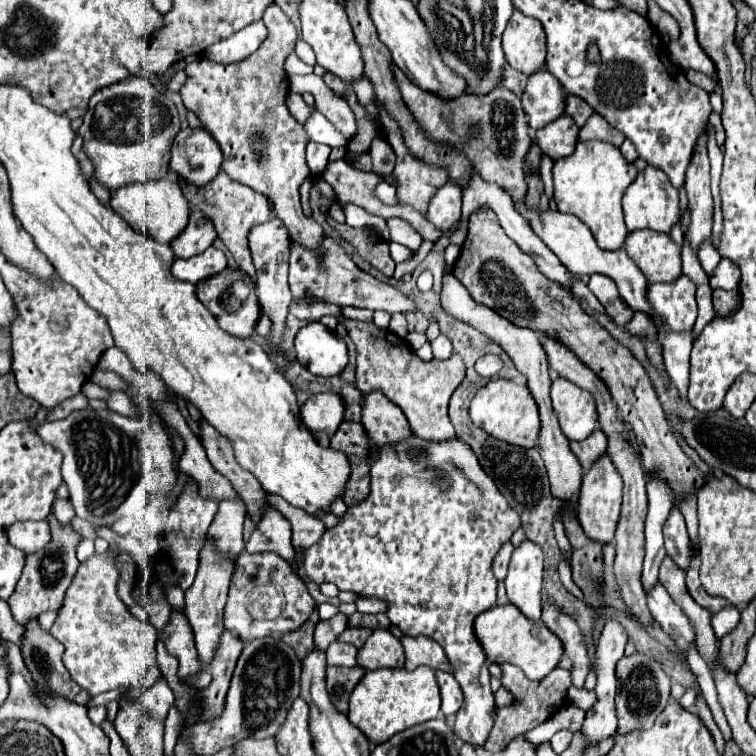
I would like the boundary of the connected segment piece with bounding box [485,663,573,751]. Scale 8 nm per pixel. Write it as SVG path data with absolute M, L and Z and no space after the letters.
M499 663L501 667L501 681L503 687L513 695L513 703L509 707L497 709L495 717L495 727L485 743L487 751L503 751L507 743L511 743L515 737L525 735L525 731L535 729L543 721L547 721L557 709L561 709L567 703L567 689L573 685L571 683L571 673L565 669L555 669L551 675L547 675L543 681L531 681L527 679L519 667L511 663Z

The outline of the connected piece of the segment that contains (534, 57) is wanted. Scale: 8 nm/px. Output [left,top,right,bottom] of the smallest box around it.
[503,9,547,77]

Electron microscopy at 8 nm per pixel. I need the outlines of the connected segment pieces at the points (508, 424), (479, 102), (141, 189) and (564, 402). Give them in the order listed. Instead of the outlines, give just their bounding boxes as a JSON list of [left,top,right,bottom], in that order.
[[469,379,541,449],[395,67,531,199],[111,181,189,243],[551,377,597,441]]

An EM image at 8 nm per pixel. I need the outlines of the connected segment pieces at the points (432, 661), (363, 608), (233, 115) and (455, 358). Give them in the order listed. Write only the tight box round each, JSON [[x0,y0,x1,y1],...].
[[401,635,453,673],[355,597,387,613],[181,3,323,249],[341,319,465,441]]

